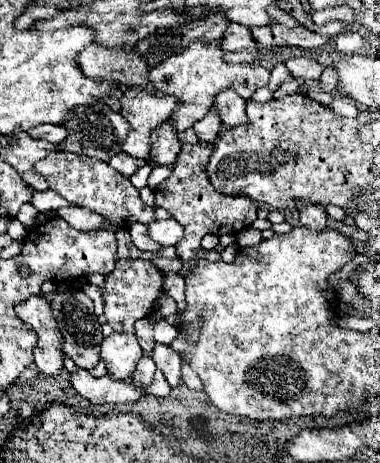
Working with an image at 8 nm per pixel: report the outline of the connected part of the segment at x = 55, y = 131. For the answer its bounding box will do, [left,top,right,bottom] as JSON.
[28,124,66,144]

